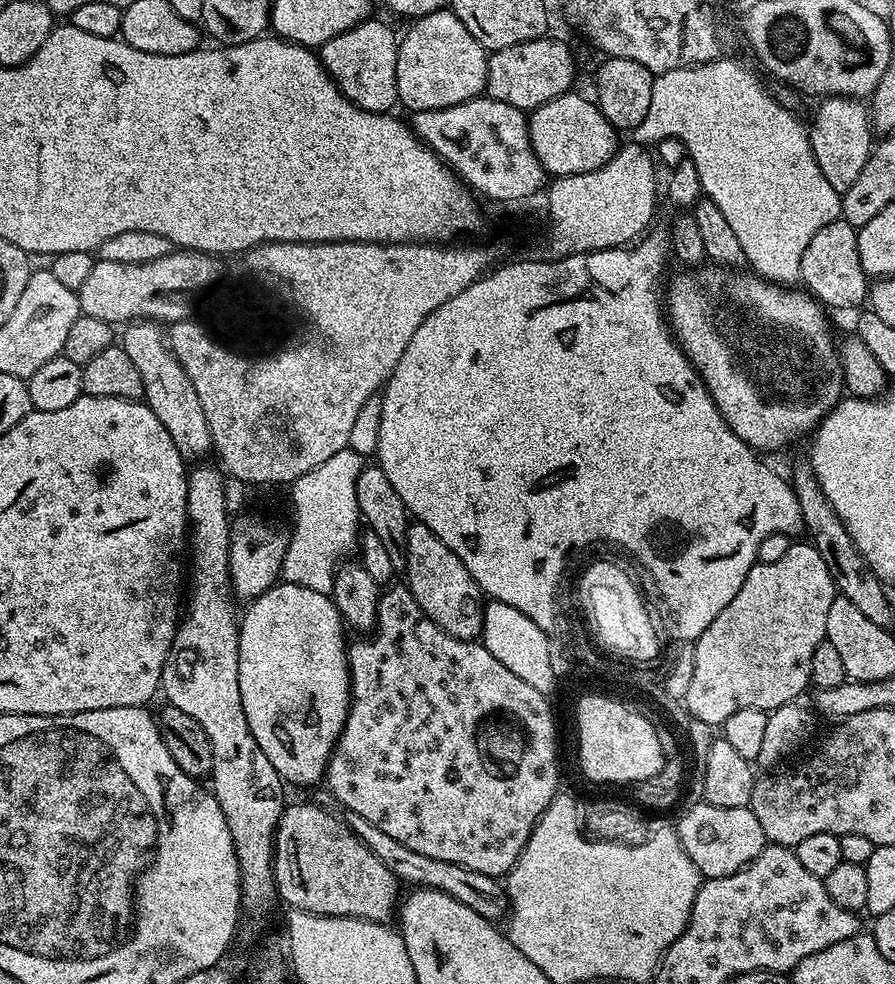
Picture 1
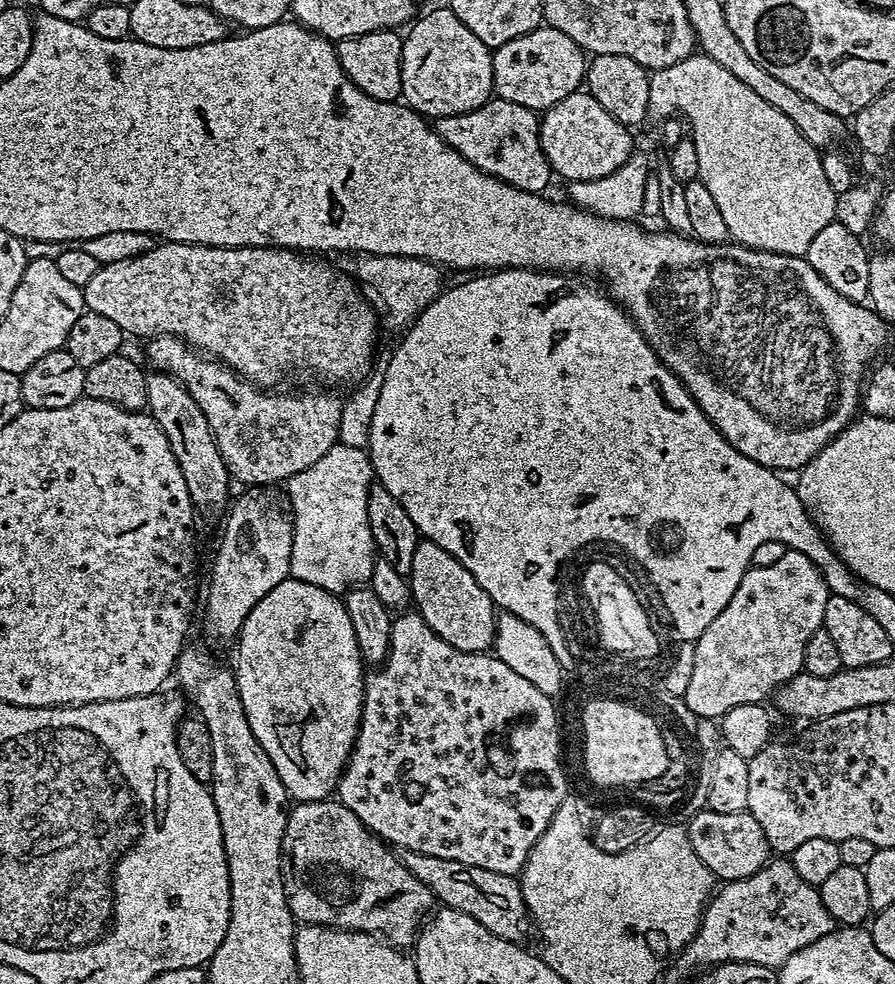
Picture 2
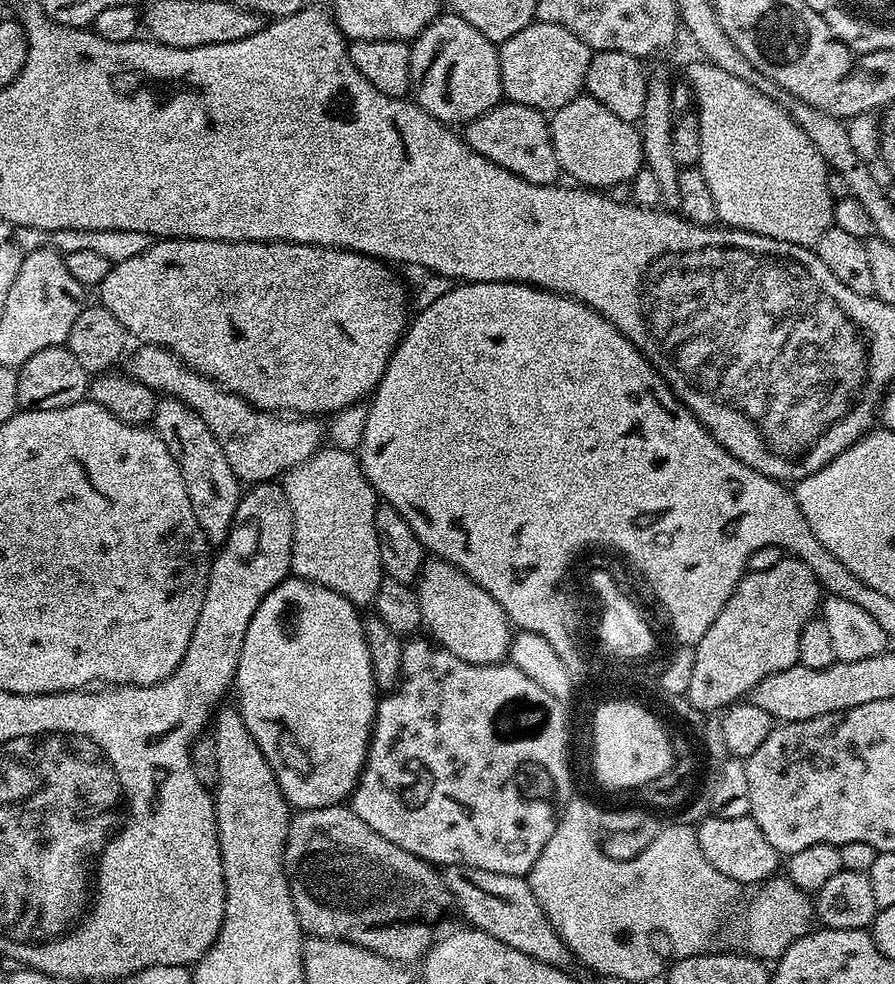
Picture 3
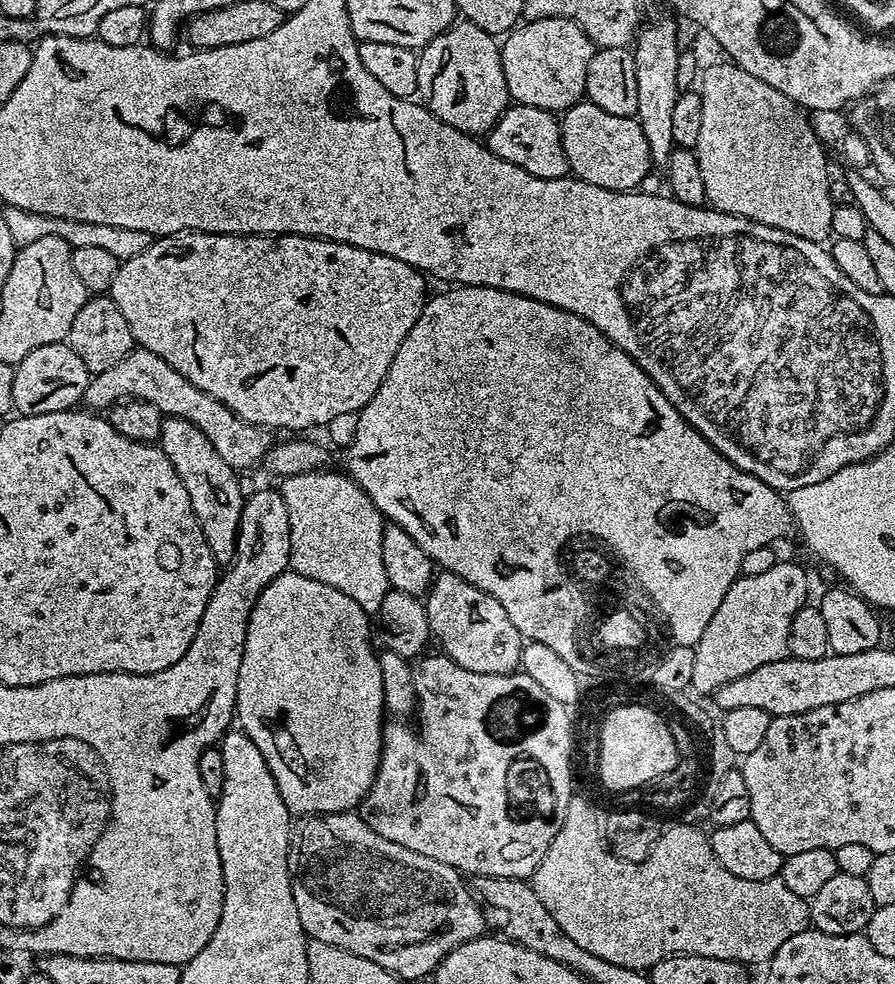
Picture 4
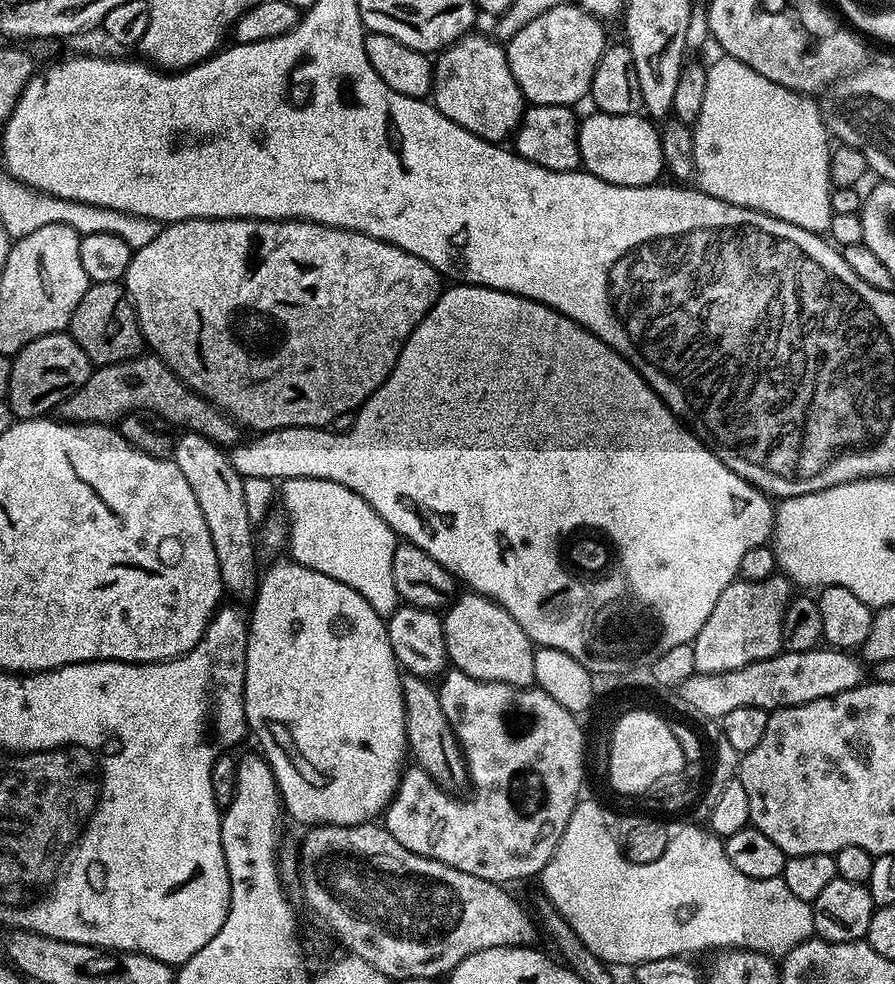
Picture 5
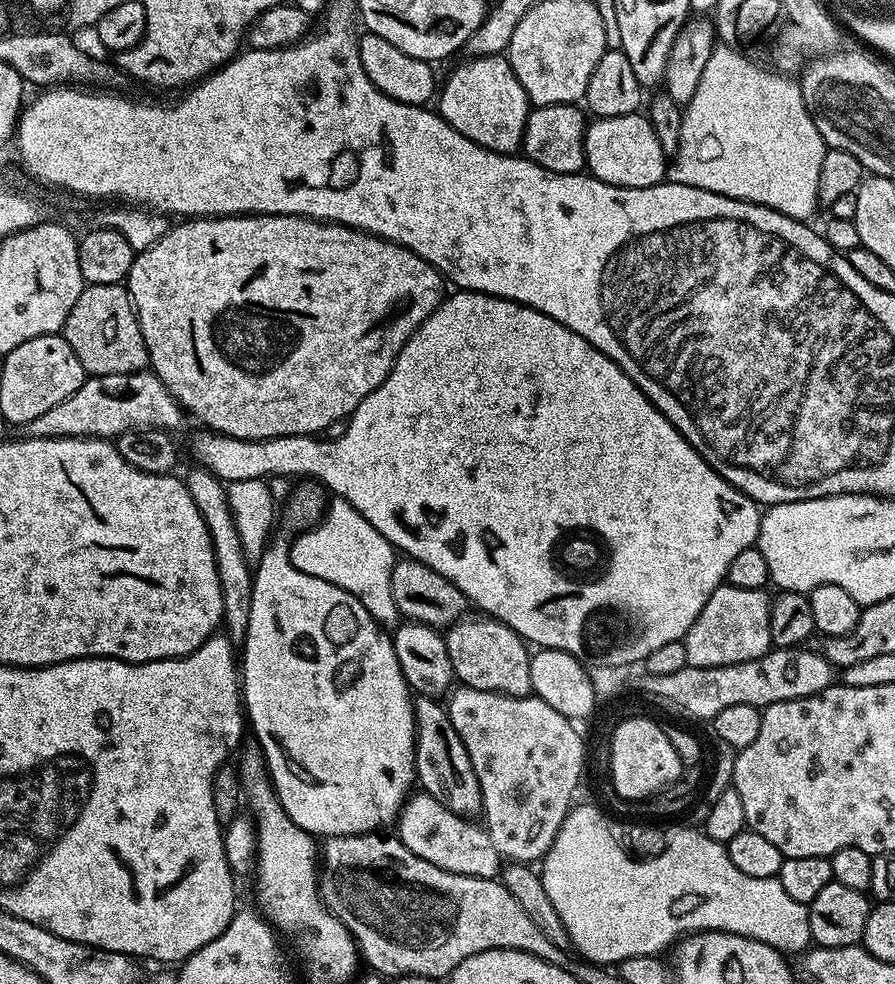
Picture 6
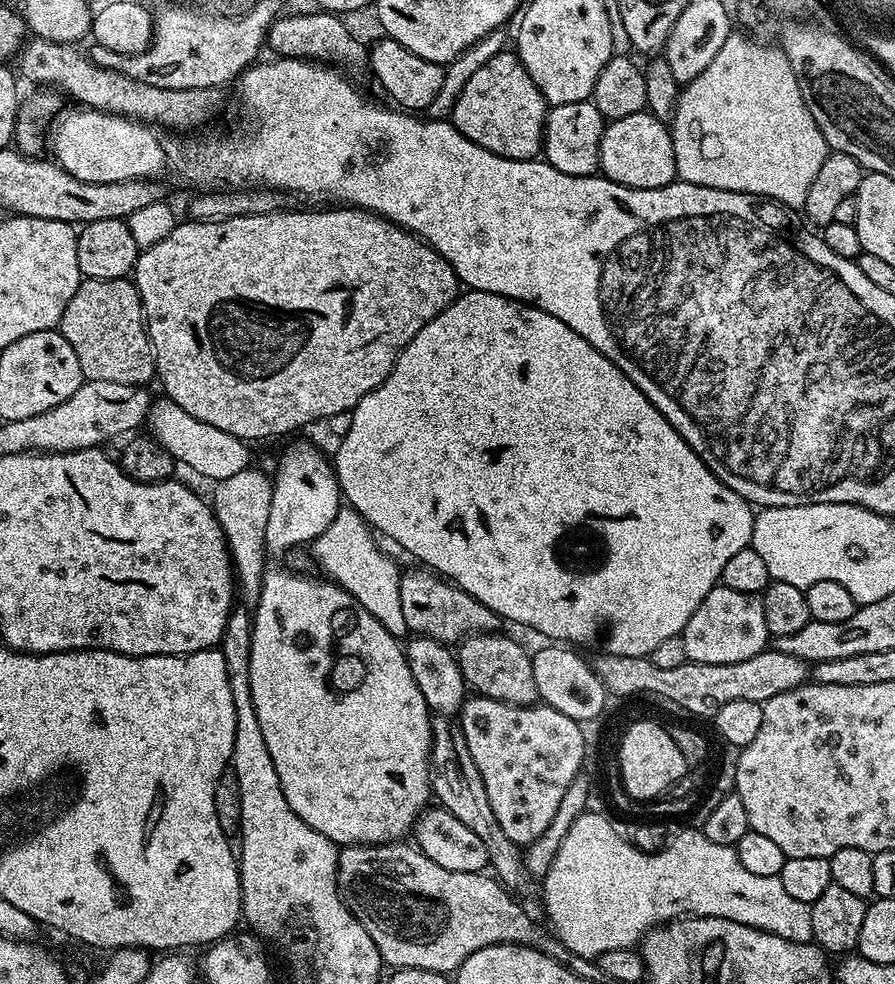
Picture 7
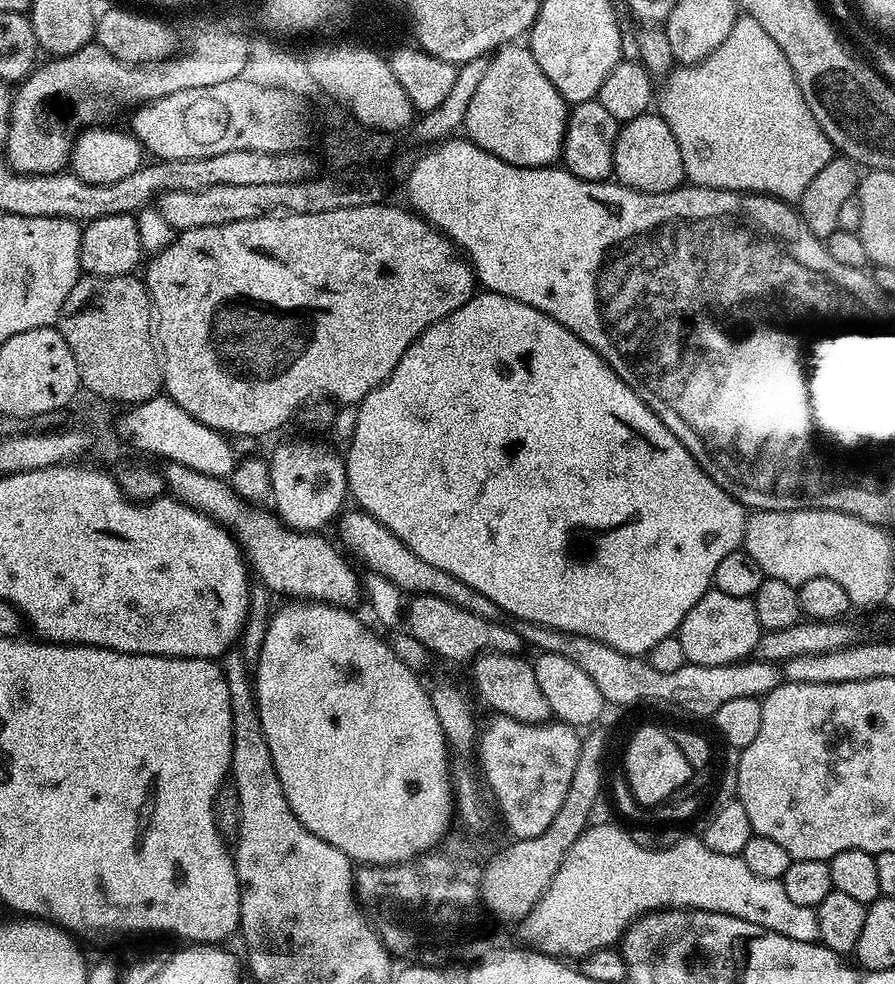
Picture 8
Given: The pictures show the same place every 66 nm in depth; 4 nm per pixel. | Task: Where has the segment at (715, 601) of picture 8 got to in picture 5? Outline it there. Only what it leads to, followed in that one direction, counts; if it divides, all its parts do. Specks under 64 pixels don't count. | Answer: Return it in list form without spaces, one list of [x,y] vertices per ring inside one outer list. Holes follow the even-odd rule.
[[[774,574],[765,580],[741,580],[732,581],[726,590],[714,602],[714,608],[710,610],[710,616],[706,618],[706,624],[698,630],[691,646],[694,650],[694,666],[696,671],[706,674],[722,674],[728,670],[738,670],[742,666],[750,666],[750,662],[758,662],[762,658],[770,658],[781,651],[782,648],[782,618],[788,609],[790,599],[790,584],[783,575]]]

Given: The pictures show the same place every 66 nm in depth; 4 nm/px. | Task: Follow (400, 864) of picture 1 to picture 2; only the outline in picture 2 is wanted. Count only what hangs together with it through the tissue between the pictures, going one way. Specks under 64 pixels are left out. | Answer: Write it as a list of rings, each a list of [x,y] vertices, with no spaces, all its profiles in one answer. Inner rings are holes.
[[[403,850],[399,853],[400,861],[432,892],[433,897],[445,908],[453,908],[462,914],[470,914],[474,922],[482,922],[490,934],[498,934],[503,940],[523,941],[523,936],[530,932],[528,907],[522,898],[520,882],[516,876],[498,874],[494,870],[482,870],[482,866],[466,866],[466,862],[454,862],[450,858],[434,858],[430,854],[418,854],[414,850]]]

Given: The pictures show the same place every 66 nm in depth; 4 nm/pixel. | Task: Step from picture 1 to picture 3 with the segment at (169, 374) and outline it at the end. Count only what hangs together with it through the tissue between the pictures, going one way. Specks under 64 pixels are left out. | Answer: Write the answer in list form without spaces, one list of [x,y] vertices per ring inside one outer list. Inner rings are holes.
[[[173,396],[157,399],[154,431],[166,442],[166,450],[170,450],[174,462],[178,462],[178,470],[182,470],[182,482],[186,482],[186,494],[190,494],[190,506],[194,506],[194,518],[198,518],[202,534],[209,545],[224,545],[240,505],[242,484],[234,470],[230,470],[230,462],[226,462],[226,454],[222,454],[218,438],[210,434],[210,426],[206,426],[186,402],[175,400]]]

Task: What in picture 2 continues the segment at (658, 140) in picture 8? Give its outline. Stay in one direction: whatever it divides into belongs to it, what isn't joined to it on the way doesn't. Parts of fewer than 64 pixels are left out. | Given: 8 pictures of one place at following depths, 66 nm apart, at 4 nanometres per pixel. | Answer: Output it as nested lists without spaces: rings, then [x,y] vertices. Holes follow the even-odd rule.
[[[586,90],[562,98],[540,116],[540,141],[553,173],[564,182],[605,178],[634,153],[629,125],[618,122]]]

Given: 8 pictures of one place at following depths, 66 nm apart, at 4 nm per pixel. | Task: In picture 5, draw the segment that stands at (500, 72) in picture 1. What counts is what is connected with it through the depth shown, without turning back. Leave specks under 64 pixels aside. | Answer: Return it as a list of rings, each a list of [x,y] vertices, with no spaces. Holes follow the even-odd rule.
[[[567,2],[546,10],[546,14],[538,14],[534,22],[526,22],[506,44],[510,74],[525,101],[529,105],[576,106],[583,96],[585,99],[591,93],[594,70],[606,47],[604,28],[601,21]]]

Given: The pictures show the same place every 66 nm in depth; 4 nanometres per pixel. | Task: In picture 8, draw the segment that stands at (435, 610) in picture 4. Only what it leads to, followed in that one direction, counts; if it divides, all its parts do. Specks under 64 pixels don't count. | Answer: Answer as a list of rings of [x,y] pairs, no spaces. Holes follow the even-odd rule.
[[[483,652],[471,661],[472,680],[476,683],[477,694],[492,707],[495,715],[509,716],[518,722],[543,724],[552,716],[552,711],[542,694],[542,686],[538,686],[533,661],[524,659],[523,655]]]

